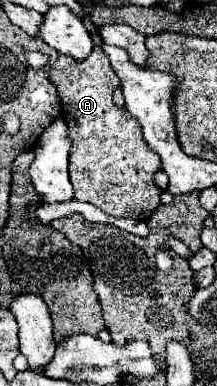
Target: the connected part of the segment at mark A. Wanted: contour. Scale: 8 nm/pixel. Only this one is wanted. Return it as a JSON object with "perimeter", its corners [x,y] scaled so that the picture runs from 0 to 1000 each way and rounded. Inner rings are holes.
{"perimeter":[[[433,122],[396,158],[341,158],[313,142],[276,142],[230,174],[230,210],[258,220],[313,345],[332,360],[323,386],[323,469],[341,479],[341,516],[442,531],[498,557],[599,562],[664,573],[737,531],[737,490],[700,474],[700,453],[737,438],[728,402],[654,365],[654,334],[636,313],[571,282],[516,267],[516,236],[553,225],[535,189],[507,174],[488,137],[461,122]]]}

